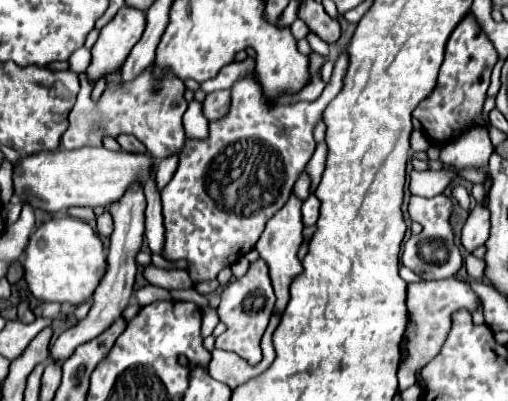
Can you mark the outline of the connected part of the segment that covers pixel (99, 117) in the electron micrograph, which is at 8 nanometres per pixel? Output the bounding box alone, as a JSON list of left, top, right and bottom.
[62,63,186,161]

